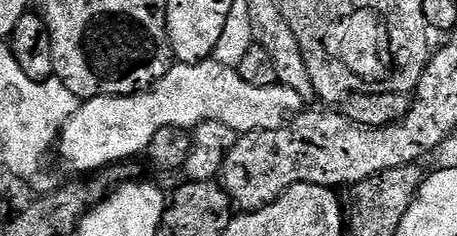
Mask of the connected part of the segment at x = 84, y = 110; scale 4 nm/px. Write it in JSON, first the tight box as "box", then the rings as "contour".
{"box":[58,59,302,175],"contour":[[[209,59],[206,61],[199,61],[197,65],[182,65],[179,63],[173,64],[172,70],[167,73],[167,75],[158,82],[157,85],[153,85],[151,89],[145,89],[142,93],[132,93],[128,97],[90,97],[87,98],[77,108],[76,114],[73,117],[68,118],[68,122],[64,124],[64,129],[60,133],[58,138],[58,153],[60,149],[60,157],[73,169],[73,174],[76,175],[92,175],[97,171],[103,171],[113,163],[124,163],[129,159],[136,159],[136,157],[145,152],[150,143],[150,139],[154,139],[154,135],[162,127],[178,127],[179,129],[191,130],[193,127],[200,124],[201,121],[217,121],[218,123],[226,123],[226,127],[235,129],[237,134],[243,135],[246,133],[254,133],[258,129],[281,129],[282,126],[289,124],[292,118],[296,116],[297,113],[301,112],[302,109],[302,99],[296,91],[290,89],[282,84],[274,84],[268,87],[252,87],[250,84],[246,83],[245,80],[241,79],[237,73],[236,69],[227,69],[225,65],[220,65],[214,59]]]}

